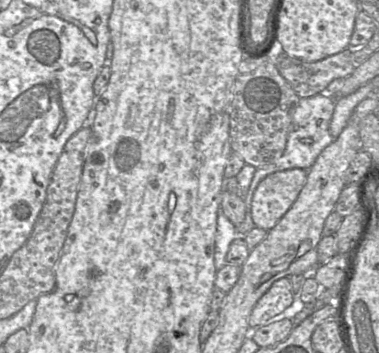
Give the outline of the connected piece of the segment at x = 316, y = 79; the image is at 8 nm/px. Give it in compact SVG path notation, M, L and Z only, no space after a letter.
M349 49L316 62L306 62L284 52L274 60L279 73L301 99L325 92L334 79L346 78L357 67Z

